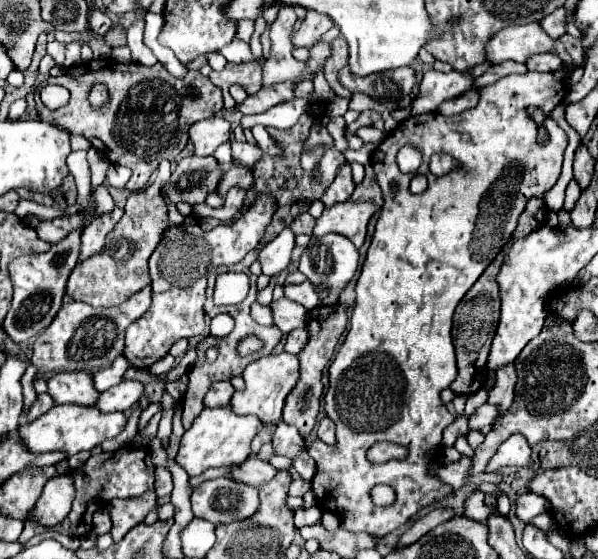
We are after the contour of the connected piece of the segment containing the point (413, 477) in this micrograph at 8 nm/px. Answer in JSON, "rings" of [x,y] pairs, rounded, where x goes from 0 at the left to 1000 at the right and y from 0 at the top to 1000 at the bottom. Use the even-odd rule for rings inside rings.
{"rings":[[[926,131],[849,134],[826,152],[806,156],[799,188],[769,206],[742,209],[736,202],[712,202],[682,209],[656,238],[649,238],[622,274],[622,299],[642,345],[642,367],[635,372],[629,413],[595,503],[595,546],[585,571],[585,592],[559,649],[552,653],[552,692],[542,732],[545,742],[562,757],[562,796],[552,800],[538,789],[525,789],[515,800],[515,810],[528,825],[522,871],[532,889],[532,907],[575,921],[579,936],[572,936],[572,943],[582,950],[609,950],[622,961],[642,961],[645,953],[676,939],[702,911],[756,882],[753,868],[716,846],[722,821],[712,818],[719,803],[736,796],[739,771],[759,753],[759,742],[736,714],[736,699],[746,696],[766,671],[753,599],[756,564],[779,521],[799,503],[809,481],[856,424],[880,363],[890,352],[910,352],[910,345],[933,324],[950,242],[923,209],[916,209],[910,216],[916,252],[903,259],[900,224],[883,209],[880,188],[903,188],[913,202],[920,202],[936,184],[943,184],[946,159],[950,145],[930,141]],[[672,259],[689,259],[706,274],[706,295],[699,299],[699,309],[712,313],[716,338],[702,349],[692,349],[684,340],[689,309],[672,309],[666,302],[662,274]],[[722,274],[749,274],[769,292],[769,299],[739,317],[729,317],[717,302]],[[635,789],[676,796],[686,803],[686,814],[672,825],[656,821],[642,832],[622,832],[612,821],[612,807]],[[632,864],[649,864],[662,878],[657,902],[630,905],[622,900],[619,878]]]}

